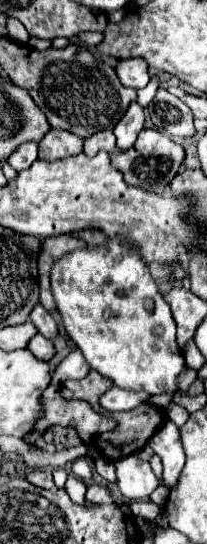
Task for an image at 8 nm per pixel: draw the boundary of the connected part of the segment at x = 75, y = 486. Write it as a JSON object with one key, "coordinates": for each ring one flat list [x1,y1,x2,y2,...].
{"coordinates":[[68,475,68,481,66,481,66,485,64,485,64,491,68,493,68,497,74,501,74,503,84,503,84,493,86,493,86,485,80,481,80,479,76,479,76,477,72,477,72,475]]}

